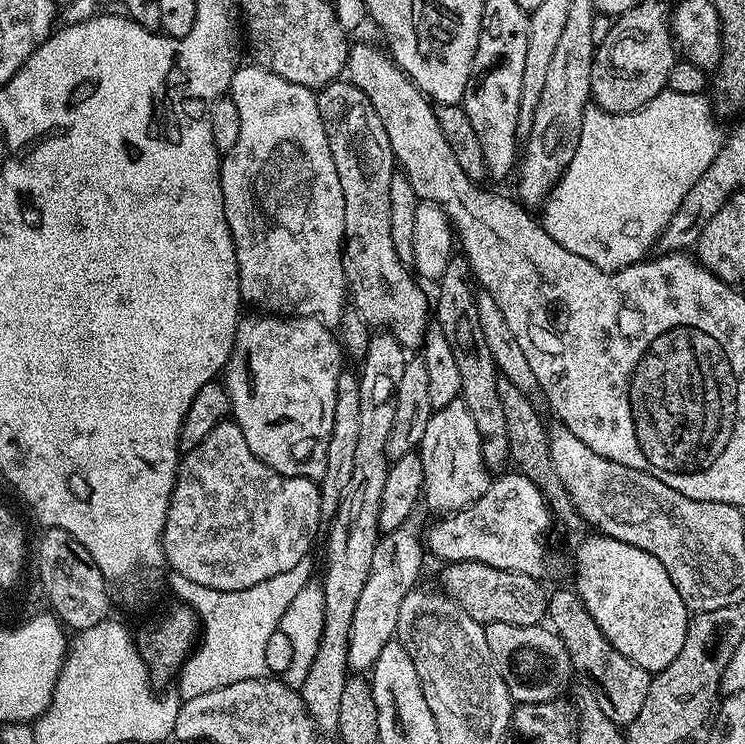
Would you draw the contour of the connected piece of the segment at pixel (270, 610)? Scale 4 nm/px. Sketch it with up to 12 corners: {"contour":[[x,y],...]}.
{"contour":[[184,579],[199,642],[181,664],[183,701],[269,675],[266,644],[286,608]]}

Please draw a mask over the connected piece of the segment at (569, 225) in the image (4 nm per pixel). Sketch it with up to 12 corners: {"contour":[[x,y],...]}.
{"contour":[[707,95],[582,114],[546,234],[653,251],[726,139]]}

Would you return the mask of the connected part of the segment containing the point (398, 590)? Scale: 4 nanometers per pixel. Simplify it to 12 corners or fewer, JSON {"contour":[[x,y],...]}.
{"contour":[[419,515],[376,543],[354,609],[348,666],[393,643],[424,568]]}

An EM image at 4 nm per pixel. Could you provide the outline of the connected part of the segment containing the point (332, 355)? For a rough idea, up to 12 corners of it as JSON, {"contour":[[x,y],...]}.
{"contour":[[245,315],[222,373],[250,454],[319,482],[333,329]]}

